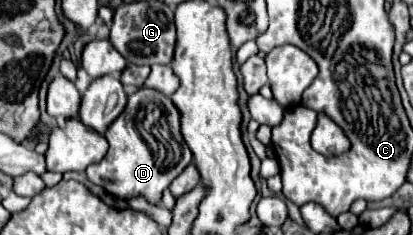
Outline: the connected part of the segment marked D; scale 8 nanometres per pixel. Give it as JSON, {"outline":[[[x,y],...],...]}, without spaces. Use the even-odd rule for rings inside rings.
{"outline":[[[148,88],[136,90],[126,104],[126,112],[122,112],[110,126],[110,132],[106,132],[110,144],[108,154],[102,162],[86,168],[86,178],[116,198],[128,200],[142,196],[150,204],[160,204],[162,192],[192,162],[192,152],[186,148],[178,124],[168,120],[172,116],[178,116],[178,112],[170,98]]]}

